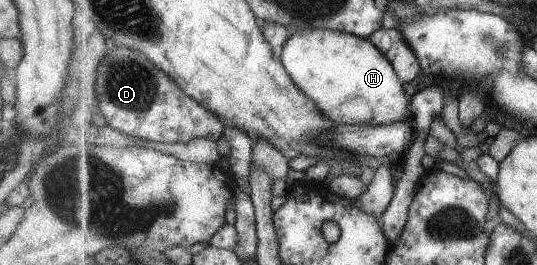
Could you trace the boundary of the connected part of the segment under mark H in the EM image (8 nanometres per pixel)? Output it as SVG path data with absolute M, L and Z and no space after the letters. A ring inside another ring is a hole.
M304 30L302 34L294 34L282 54L278 57L286 68L296 86L316 102L322 114L332 120L335 125L388 126L396 122L404 122L411 116L408 105L410 97L404 90L404 82L392 67L391 60L376 48L369 39L362 39L343 31Z

